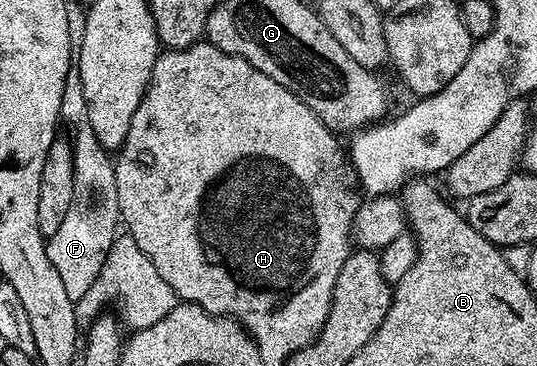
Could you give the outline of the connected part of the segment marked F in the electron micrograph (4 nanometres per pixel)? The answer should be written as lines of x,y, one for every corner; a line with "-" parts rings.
72,68
68,72
66,77
66,87
64,88
64,96
62,97
62,103
60,104
60,122
63,127
67,126
70,129
70,134
68,133
69,141
72,143
74,148
74,185
79,191
82,190
91,190
94,193
94,211
89,214
86,210
78,210
79,208
72,208
68,212
68,216
64,216
64,224
60,224
60,228
51,236
50,239
47,239
46,243
46,255
53,264
53,267
56,268
56,272
60,275
60,280
62,280
62,285
67,295
77,304
79,300
84,296
84,292
88,292
88,288
92,288
92,284
96,280
96,276
100,272
100,268
104,264
106,259
106,253
109,252
111,244
114,243
116,237
116,231
114,231
114,225
117,227
120,222
120,215
118,213
118,201
116,200
116,176
114,175
114,162
112,161
111,155
108,153
105,148
100,144
100,140
96,140
96,136
92,132
92,124
88,124
88,104
84,100
84,92
82,91
82,85
80,84
80,76
78,75
77,69

